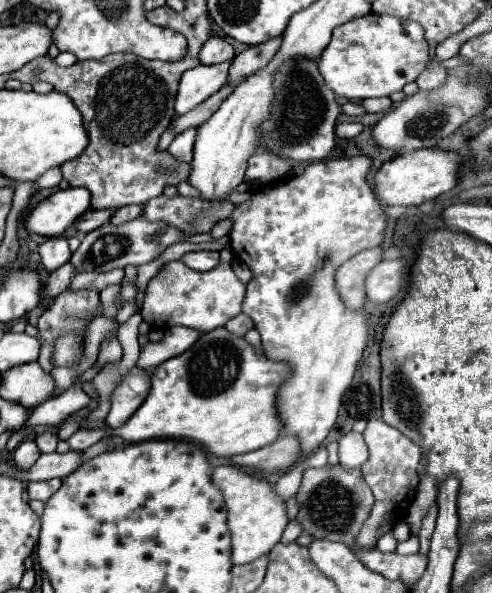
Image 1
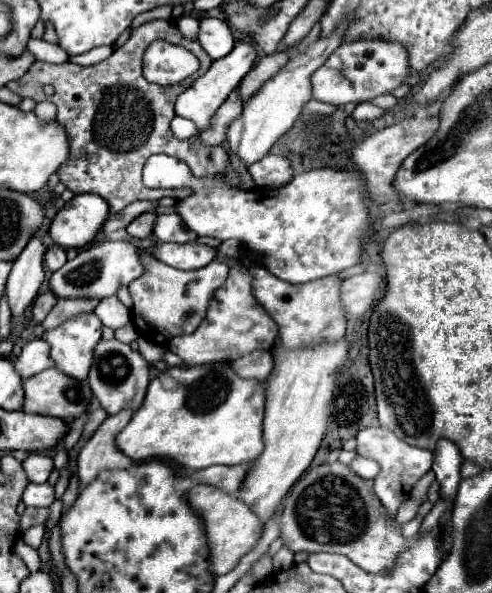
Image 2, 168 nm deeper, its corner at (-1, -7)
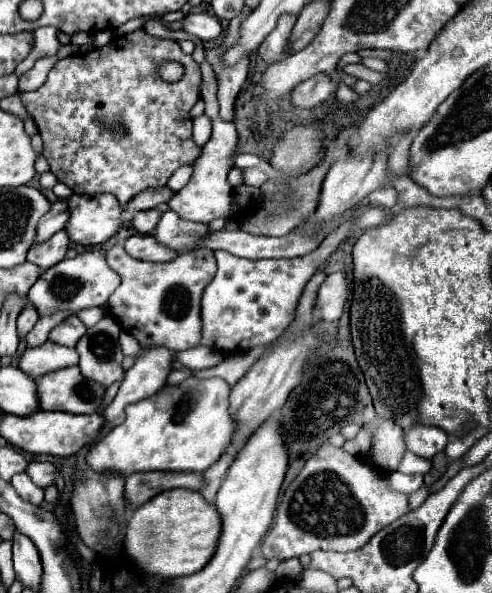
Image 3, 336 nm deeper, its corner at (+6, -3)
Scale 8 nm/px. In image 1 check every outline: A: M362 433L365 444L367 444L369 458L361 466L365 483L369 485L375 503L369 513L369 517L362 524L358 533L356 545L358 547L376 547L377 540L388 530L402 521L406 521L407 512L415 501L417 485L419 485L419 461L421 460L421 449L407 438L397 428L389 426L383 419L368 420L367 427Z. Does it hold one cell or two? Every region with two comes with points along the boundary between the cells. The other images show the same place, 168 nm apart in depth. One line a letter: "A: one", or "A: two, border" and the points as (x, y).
A: one

